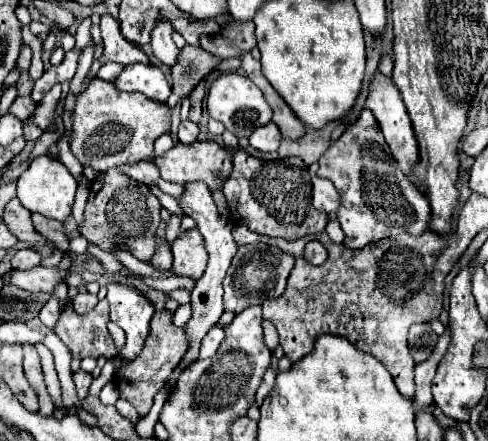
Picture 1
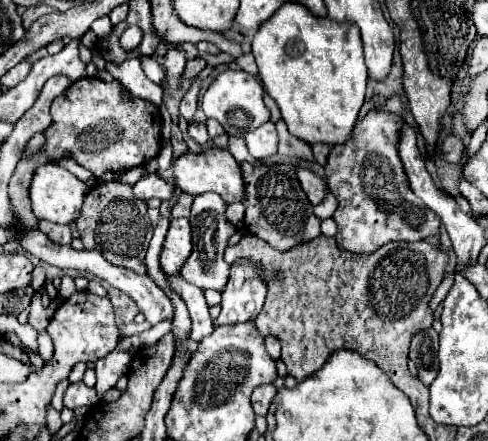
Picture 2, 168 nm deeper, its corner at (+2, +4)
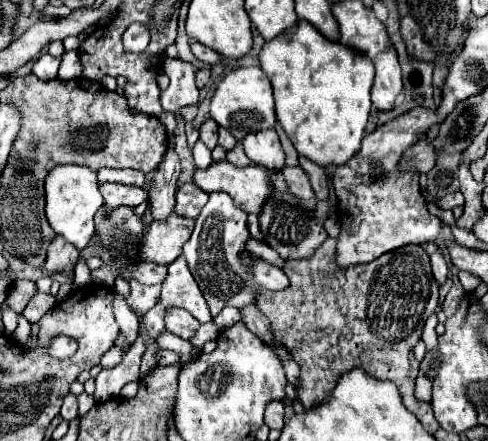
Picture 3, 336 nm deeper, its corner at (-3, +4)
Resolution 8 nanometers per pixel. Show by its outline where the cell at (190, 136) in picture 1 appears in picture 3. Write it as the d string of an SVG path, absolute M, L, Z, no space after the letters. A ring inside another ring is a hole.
M209 118L209 120L205 120L201 126L199 126L199 136L201 136L201 140L205 142L205 146L207 148L215 148L217 146L217 124Z

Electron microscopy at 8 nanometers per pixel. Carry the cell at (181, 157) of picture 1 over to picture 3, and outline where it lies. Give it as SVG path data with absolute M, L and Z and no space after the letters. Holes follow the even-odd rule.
M227 160L213 162L205 170L197 168L193 182L207 194L227 192L235 200L235 206L247 214L259 214L259 208L271 192L269 172L263 166L237 168Z

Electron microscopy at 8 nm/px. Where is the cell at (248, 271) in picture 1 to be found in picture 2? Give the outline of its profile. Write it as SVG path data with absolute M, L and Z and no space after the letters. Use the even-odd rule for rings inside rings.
M238 262L230 266L230 280L222 292L222 312L214 320L214 326L250 322L262 310L266 298L266 284L258 276L258 270L250 262Z

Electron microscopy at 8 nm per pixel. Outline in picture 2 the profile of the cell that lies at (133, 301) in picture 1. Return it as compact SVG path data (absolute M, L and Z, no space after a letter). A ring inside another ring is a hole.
M114 350L96 362L94 370L96 370L96 392L98 392L98 396L102 396L106 390L116 386L120 376L124 376L128 372L130 360L132 360L130 352Z

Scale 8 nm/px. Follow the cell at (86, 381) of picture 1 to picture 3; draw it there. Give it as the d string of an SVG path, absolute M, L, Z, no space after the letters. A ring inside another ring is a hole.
M67 394L63 398L63 406L61 406L61 416L63 420L73 420L77 416L77 396L75 394Z

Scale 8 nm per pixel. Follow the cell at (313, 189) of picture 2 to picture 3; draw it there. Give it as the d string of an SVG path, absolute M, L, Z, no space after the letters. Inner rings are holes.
M285 166L281 172L283 172L283 176L285 176L285 182L287 182L289 190L291 190L297 198L301 198L301 200L313 200L313 198L315 198L315 192L313 192L313 188L311 188L309 176L305 174L303 168L299 168L299 166L289 168L289 166Z

